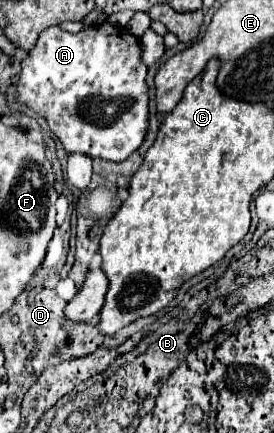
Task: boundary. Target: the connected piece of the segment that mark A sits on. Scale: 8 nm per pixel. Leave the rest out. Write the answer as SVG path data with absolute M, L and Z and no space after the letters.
M100 23L84 27L78 33L50 27L42 31L38 43L22 61L22 75L18 81L20 101L46 117L54 135L62 141L66 153L84 153L106 161L128 159L144 141L148 133L148 67L142 61L142 41L124 27Z

